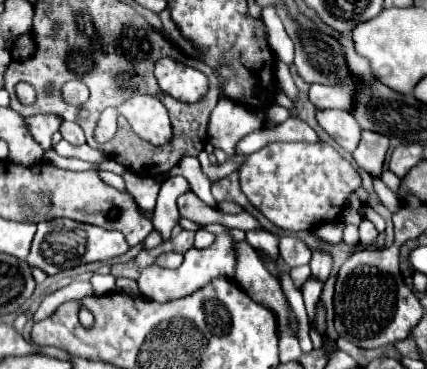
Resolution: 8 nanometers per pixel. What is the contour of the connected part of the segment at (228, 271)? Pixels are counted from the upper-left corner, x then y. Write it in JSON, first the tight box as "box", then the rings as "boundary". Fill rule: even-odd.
{"box":[139,223,245,303],"boundary":[[[218,223],[207,224],[205,229],[207,231],[203,229],[197,231],[194,239],[195,247],[205,249],[198,250],[194,247],[189,249],[185,253],[185,261],[177,269],[173,269],[171,273],[157,273],[157,271],[143,271],[141,273],[141,283],[139,285],[141,285],[141,291],[147,297],[151,297],[153,301],[165,303],[165,301],[181,299],[181,297],[185,297],[185,295],[201,289],[211,279],[217,279],[217,277],[233,279],[235,263],[237,263],[237,255],[235,255],[233,245],[235,245],[235,241],[243,241],[245,239],[245,232],[239,229],[228,229],[227,231],[227,227]],[[213,233],[217,235],[217,239]],[[214,241],[215,243],[213,243]],[[212,243],[213,245],[211,245]]]}

